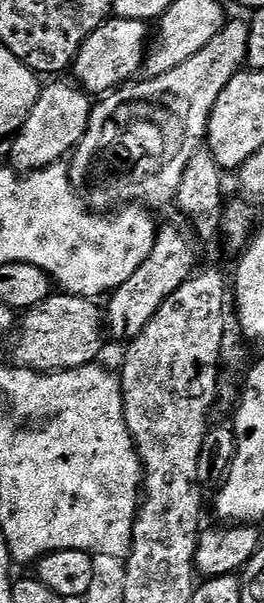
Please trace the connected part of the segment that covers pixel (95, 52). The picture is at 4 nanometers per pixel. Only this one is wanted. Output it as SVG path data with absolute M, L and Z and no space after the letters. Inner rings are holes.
M114 16L103 22L79 47L79 55L73 60L71 73L74 73L72 76L76 84L90 95L108 95L122 88L142 72L145 51L150 40L151 29L144 21Z

